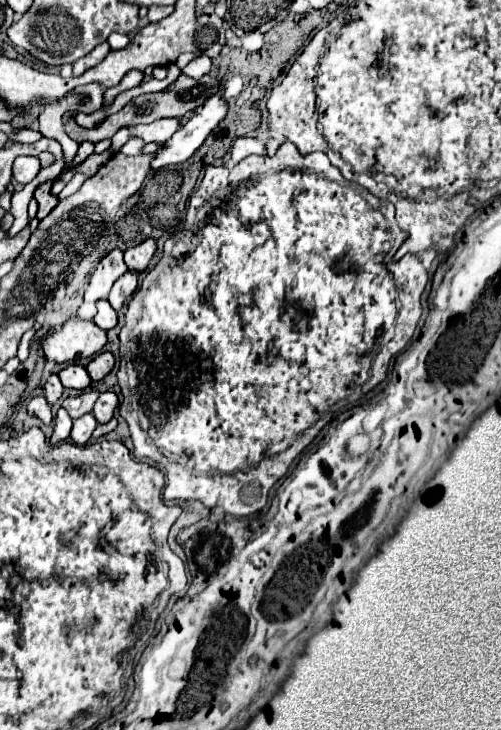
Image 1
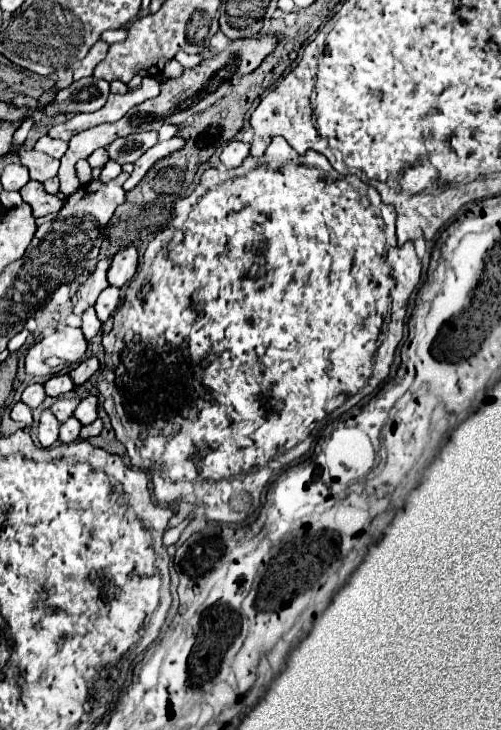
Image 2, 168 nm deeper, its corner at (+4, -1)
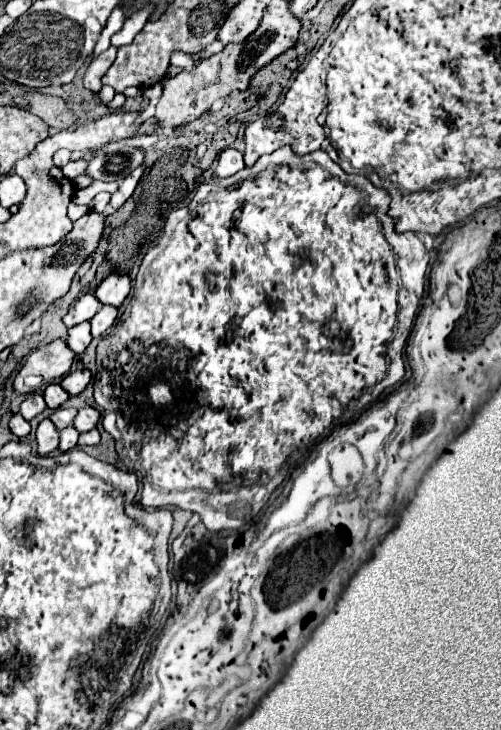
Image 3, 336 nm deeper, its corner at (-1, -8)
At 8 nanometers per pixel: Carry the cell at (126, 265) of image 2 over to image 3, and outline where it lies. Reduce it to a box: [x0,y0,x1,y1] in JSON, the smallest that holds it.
[94,274,130,306]

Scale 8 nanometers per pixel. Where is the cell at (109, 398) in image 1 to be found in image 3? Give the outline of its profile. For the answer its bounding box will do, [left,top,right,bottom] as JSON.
[74,408,100,432]

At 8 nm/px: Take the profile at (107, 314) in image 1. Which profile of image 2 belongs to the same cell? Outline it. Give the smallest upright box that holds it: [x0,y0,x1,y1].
[81,307,103,339]

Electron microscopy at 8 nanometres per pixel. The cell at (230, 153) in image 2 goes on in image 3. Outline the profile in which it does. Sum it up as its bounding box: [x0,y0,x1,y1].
[214,148,244,178]

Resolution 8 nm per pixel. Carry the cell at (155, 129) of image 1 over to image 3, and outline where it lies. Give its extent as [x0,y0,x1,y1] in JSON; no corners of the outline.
[84,146,144,182]

